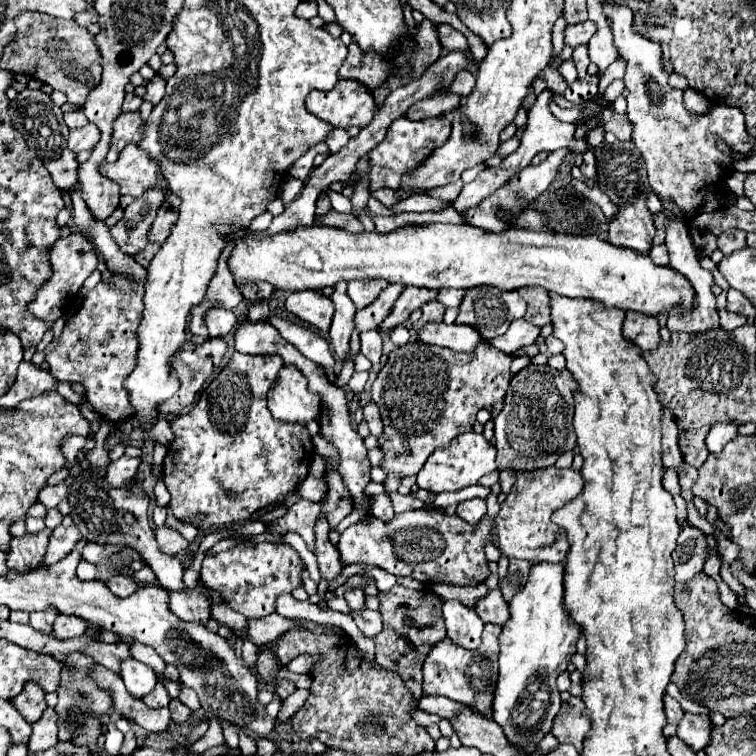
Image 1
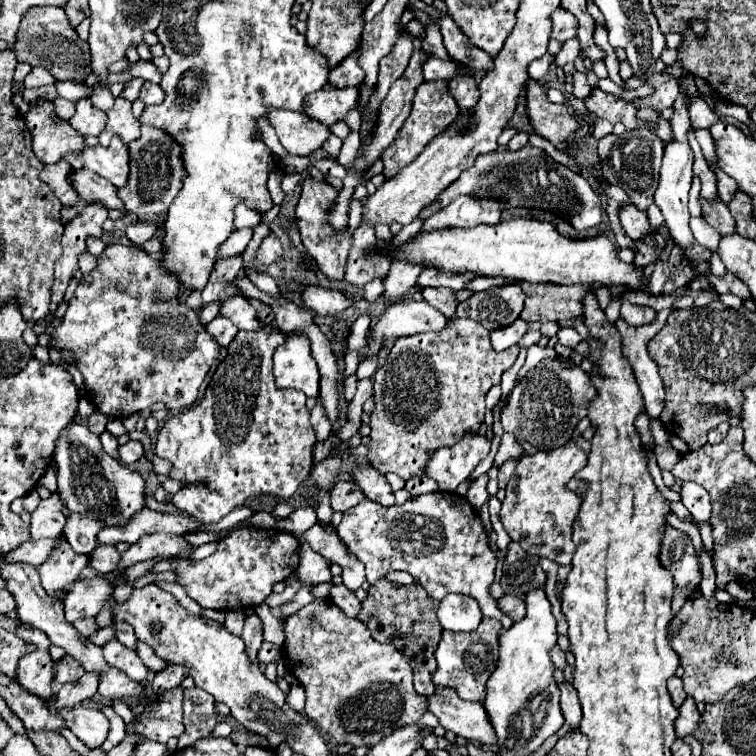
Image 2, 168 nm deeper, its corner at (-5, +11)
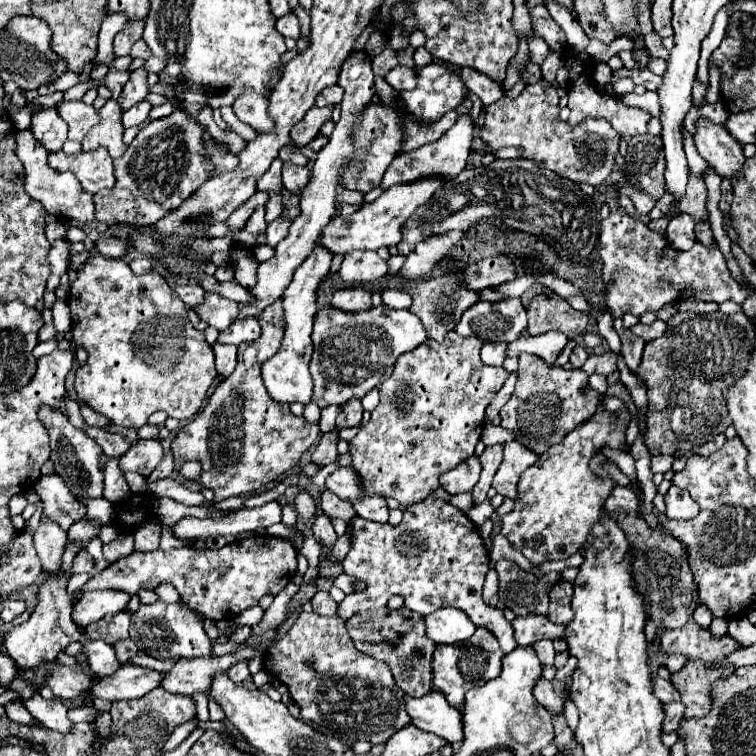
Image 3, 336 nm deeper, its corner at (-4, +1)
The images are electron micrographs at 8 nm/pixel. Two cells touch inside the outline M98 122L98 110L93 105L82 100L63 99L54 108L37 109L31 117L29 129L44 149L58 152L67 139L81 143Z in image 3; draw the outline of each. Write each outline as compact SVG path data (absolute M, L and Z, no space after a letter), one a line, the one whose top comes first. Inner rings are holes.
M63 99L54 107L56 114L67 122L68 140L81 143L87 132L99 122L98 110L82 100Z
M55 108L37 109L32 117L30 128L36 142L48 152L58 152L67 140L68 125L56 114Z

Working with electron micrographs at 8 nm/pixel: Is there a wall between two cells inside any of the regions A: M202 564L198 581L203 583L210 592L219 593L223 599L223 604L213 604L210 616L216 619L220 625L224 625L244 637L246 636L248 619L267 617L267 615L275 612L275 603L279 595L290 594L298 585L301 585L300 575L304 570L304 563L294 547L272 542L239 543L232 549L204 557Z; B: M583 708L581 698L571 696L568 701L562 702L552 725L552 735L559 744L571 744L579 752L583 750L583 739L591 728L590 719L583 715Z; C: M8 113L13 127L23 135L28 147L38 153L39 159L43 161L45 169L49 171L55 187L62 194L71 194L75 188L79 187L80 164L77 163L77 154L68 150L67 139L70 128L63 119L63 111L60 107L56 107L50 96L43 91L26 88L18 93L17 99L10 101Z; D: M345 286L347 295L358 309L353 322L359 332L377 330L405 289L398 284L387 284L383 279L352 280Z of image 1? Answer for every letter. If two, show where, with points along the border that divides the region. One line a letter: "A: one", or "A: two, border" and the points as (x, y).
A: two, border (223, 604), (228, 604), (248, 618)
B: one
C: one
D: two, border (388, 284), (368, 305), (358, 310)

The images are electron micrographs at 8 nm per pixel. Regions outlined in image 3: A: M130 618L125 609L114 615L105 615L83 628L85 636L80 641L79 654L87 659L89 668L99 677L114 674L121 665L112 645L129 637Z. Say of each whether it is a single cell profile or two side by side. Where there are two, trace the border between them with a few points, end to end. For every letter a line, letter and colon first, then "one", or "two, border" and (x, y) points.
A: two, border (85, 636), (89, 638), (102, 638), (111, 645)

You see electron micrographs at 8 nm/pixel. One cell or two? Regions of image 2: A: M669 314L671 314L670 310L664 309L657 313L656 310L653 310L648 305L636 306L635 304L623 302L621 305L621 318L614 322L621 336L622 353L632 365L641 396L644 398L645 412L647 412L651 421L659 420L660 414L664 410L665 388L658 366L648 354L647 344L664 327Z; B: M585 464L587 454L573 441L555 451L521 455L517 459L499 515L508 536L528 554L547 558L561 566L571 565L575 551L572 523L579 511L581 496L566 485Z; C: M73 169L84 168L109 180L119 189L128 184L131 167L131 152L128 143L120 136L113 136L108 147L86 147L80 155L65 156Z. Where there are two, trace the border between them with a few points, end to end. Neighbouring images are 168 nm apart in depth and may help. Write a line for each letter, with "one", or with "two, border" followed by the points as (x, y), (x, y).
A: two, border (657, 313), (647, 323), (636, 326), (630, 325), (621, 316)
B: one
C: one

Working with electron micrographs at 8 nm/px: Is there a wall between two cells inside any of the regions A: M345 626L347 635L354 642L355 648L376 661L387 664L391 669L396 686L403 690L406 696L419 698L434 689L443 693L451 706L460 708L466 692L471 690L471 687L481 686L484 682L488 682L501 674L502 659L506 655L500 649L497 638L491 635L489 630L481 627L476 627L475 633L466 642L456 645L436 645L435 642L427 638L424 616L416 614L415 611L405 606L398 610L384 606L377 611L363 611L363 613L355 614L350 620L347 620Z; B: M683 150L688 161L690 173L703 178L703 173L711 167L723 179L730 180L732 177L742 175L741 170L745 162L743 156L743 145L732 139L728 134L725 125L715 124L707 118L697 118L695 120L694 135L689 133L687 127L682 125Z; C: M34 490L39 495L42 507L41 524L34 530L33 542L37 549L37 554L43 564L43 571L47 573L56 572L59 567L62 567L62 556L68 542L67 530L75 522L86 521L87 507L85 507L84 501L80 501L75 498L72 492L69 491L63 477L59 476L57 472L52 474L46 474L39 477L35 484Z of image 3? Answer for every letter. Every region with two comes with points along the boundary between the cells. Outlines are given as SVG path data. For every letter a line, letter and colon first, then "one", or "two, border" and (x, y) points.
A: two, border (436, 645), (432, 652), (431, 660), (432, 688)
B: two, border (694, 135), (692, 139), (696, 151), (710, 166)
C: two, border (42, 517), (45, 516), (53, 519), (66, 530)

